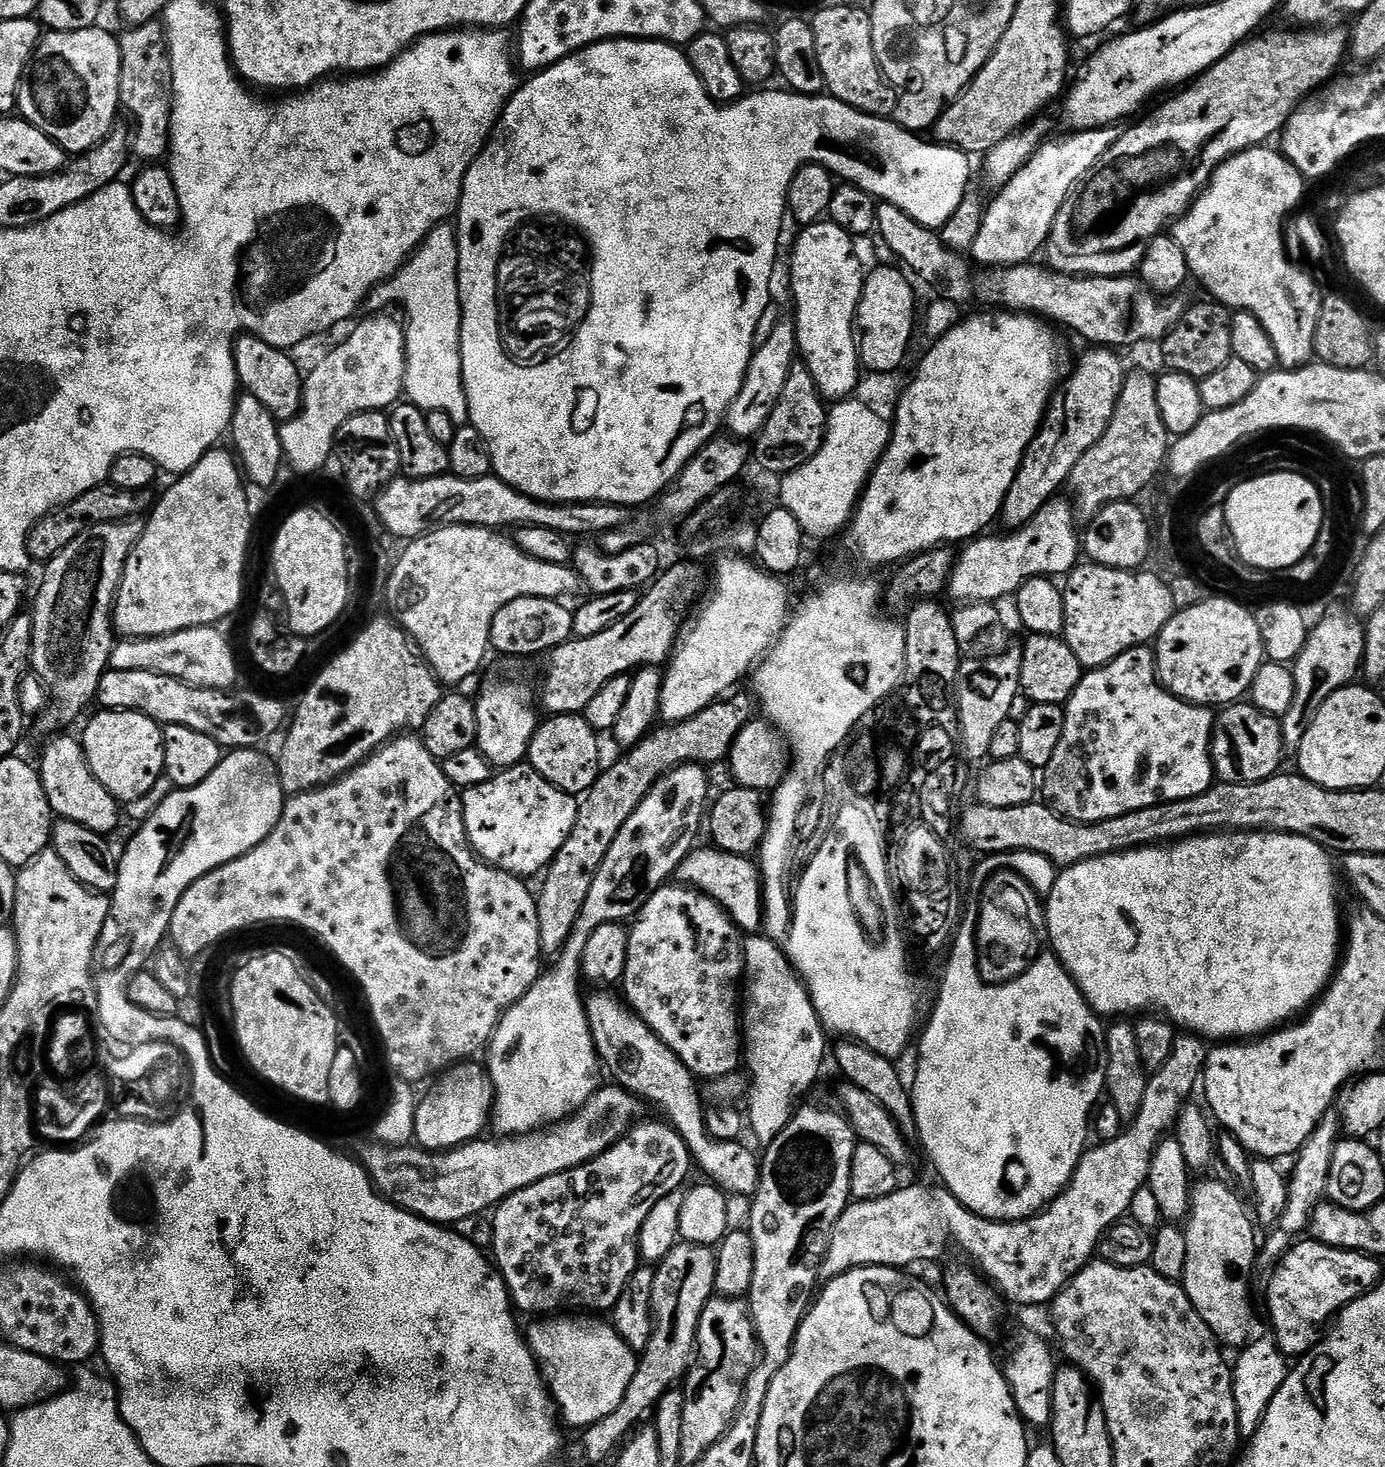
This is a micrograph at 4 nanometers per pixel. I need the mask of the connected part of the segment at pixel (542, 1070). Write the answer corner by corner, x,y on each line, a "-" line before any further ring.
683,764
654,782
650,794
642,798
638,810
634,810
634,814
626,818
626,826
618,830
618,838
614,838
602,866
598,866
594,886
590,886
590,894
586,894
586,902
582,902
582,914
578,914
578,922
567,944
555,957
556,965
540,975
528,993
504,1011
504,1017
498,1022
486,1049
486,1067
492,1080
493,1095
490,1128
497,1132
493,1132
497,1137
527,1136
530,1132
558,1124
572,1116
601,1087
602,1065
596,1055
588,1015
584,1013
585,997
580,996
581,955
586,950
590,934
594,934
598,926
631,921
646,901
675,877
676,867
697,847
696,835
702,832
702,821
710,800
708,776
704,772
707,771
699,764

